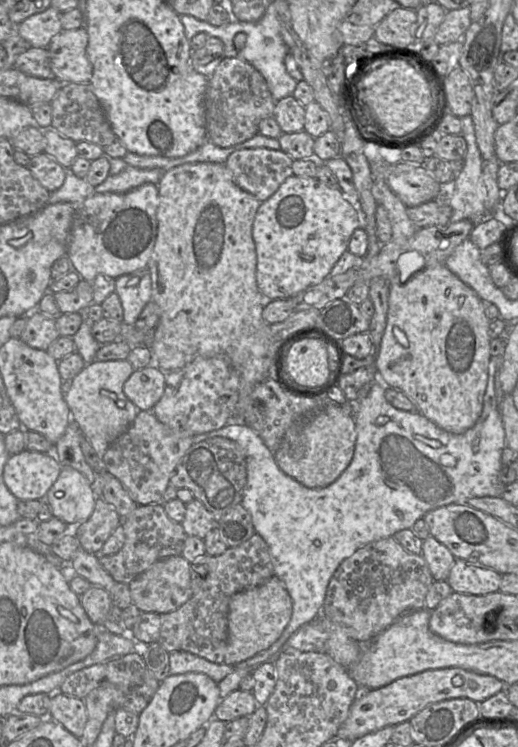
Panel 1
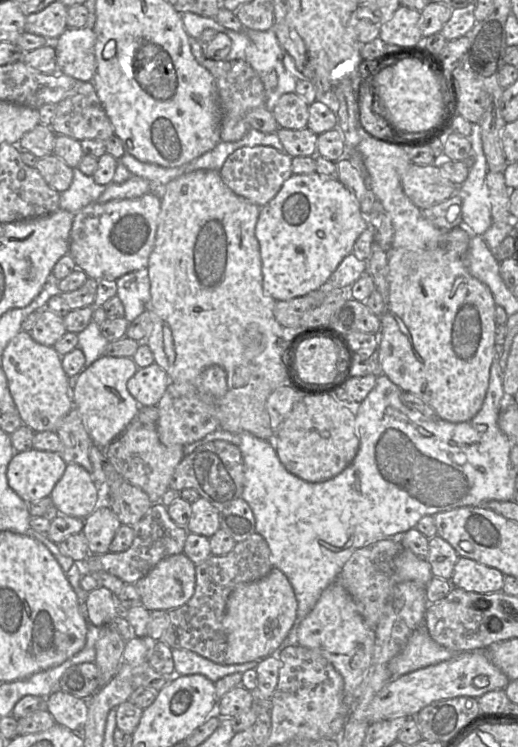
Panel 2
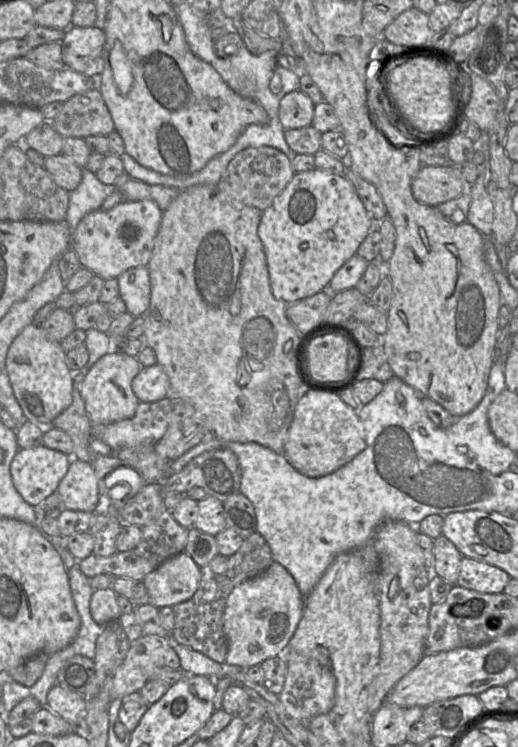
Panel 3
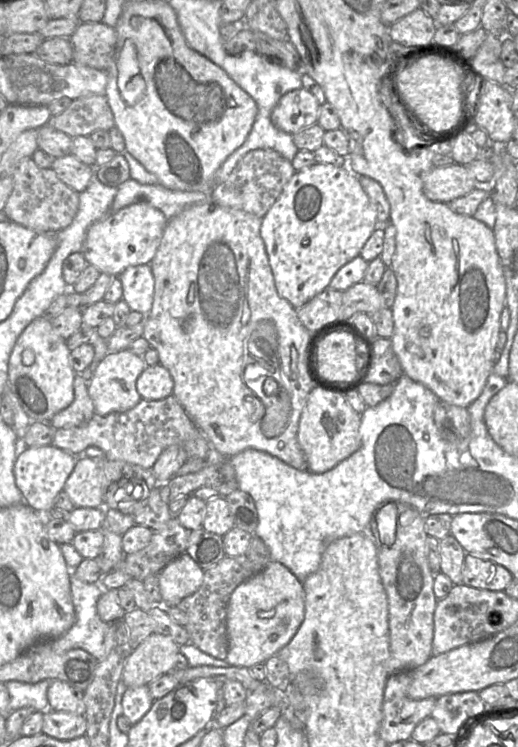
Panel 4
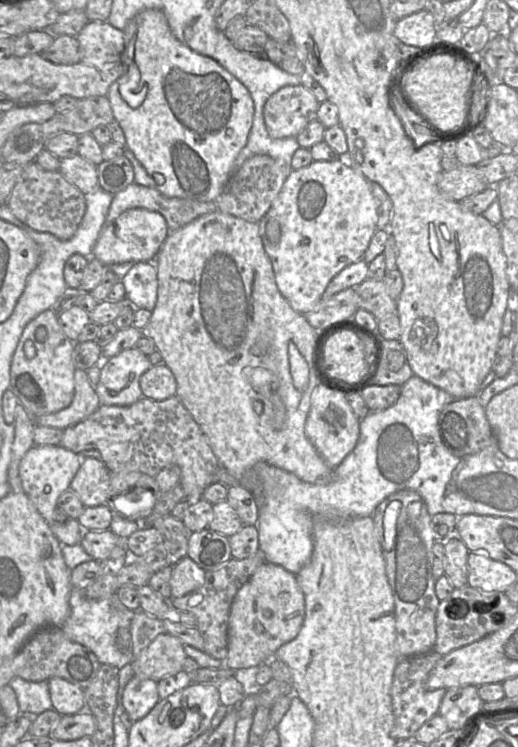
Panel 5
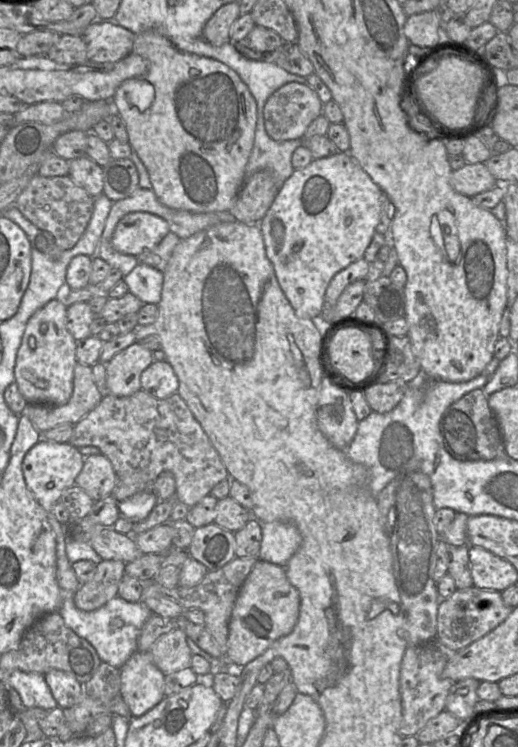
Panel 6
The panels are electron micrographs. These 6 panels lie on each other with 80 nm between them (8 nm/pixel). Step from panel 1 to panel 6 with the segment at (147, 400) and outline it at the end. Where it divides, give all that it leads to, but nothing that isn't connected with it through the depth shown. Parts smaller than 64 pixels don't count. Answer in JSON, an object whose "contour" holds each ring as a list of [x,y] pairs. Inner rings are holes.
{"contour":[[[165,360],[152,362],[140,376],[141,389],[157,399],[166,399],[178,391],[179,381]]]}

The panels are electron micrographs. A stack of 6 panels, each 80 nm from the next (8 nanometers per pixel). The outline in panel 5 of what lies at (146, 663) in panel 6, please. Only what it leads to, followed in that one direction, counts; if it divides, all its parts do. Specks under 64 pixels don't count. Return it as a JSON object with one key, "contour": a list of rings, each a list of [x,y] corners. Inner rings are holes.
{"contour":[[[133,676],[124,688],[122,704],[135,722],[145,717],[160,700],[157,682]]]}

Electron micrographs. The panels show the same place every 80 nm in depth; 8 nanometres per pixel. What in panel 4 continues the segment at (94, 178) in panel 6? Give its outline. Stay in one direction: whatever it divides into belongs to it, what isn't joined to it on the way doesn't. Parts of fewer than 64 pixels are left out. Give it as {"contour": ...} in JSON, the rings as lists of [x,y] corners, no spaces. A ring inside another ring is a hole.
{"contour":[[[69,154],[55,158],[51,169],[67,186],[81,193],[87,188],[96,168],[86,165],[74,155]]]}

